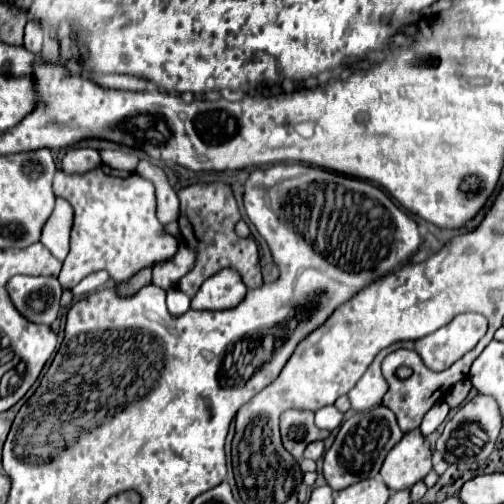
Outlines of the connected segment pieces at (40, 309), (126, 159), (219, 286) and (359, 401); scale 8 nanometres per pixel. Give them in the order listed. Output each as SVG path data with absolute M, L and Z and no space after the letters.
M12 277L8 293L16 309L34 323L52 325L60 311L62 287L58 279L38 277Z
M100 151L102 161L114 169L122 169L122 171L134 171L138 165L138 157L130 155L130 153L116 153L116 151Z
M222 269L206 279L191 299L192 309L228 309L238 305L246 295L246 285L234 269Z
M376 357L374 363L368 367L364 377L356 383L356 387L348 393L352 409L354 411L368 411L374 405L378 405L388 389L388 383L384 381L380 373L380 363L384 357Z

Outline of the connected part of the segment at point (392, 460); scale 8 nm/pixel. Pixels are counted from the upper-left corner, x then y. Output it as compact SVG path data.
M420 429L404 433L404 437L394 445L394 449L384 459L380 475L388 489L400 491L408 489L420 479L424 479L432 469L432 451L426 445Z

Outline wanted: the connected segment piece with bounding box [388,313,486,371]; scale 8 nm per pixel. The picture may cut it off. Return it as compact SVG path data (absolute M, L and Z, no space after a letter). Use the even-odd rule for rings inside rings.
M464 313L454 317L448 325L440 327L438 331L416 339L416 341L400 341L396 343L396 347L388 347L388 353L392 353L394 349L412 349L416 351L422 361L432 369L432 371L444 371L448 369L454 361L458 361L464 353L468 353L486 333L486 318L477 313Z

